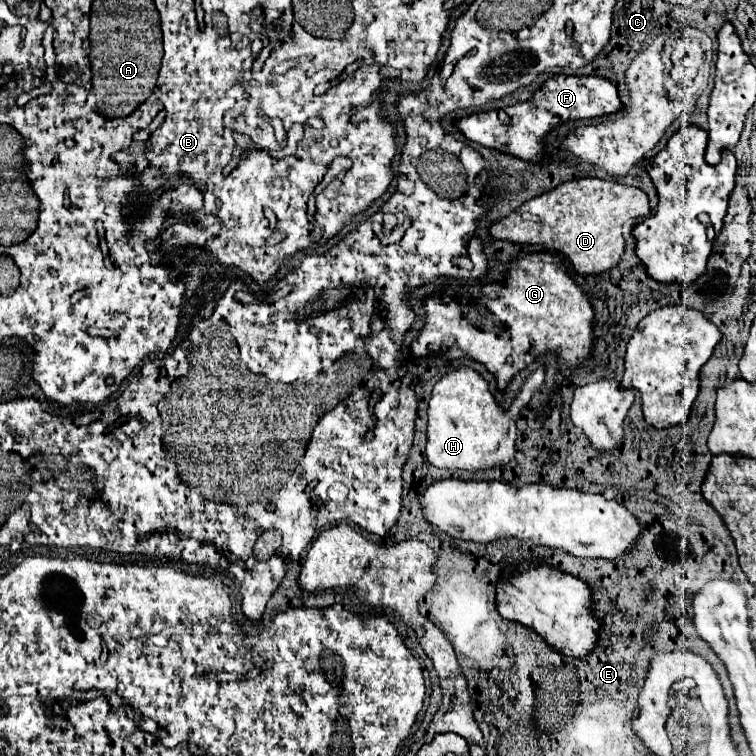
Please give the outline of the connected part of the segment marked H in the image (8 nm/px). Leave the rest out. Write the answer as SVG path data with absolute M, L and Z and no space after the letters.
M458 368L448 372L440 382L434 384L430 408L428 408L428 444L426 458L436 468L448 470L488 470L504 466L514 458L516 442L516 420L520 408L528 404L532 392L544 382L544 368L538 368L520 390L510 410L502 410L488 390L488 382L472 368Z

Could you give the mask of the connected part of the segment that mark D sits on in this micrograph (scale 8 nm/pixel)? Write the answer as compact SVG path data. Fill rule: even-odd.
M584 178L564 182L558 188L524 202L508 218L490 226L498 240L514 244L540 244L562 254L578 274L600 274L618 264L624 252L622 224L634 216L648 214L648 196L640 188L612 180ZM646 198L646 200L638 200Z

